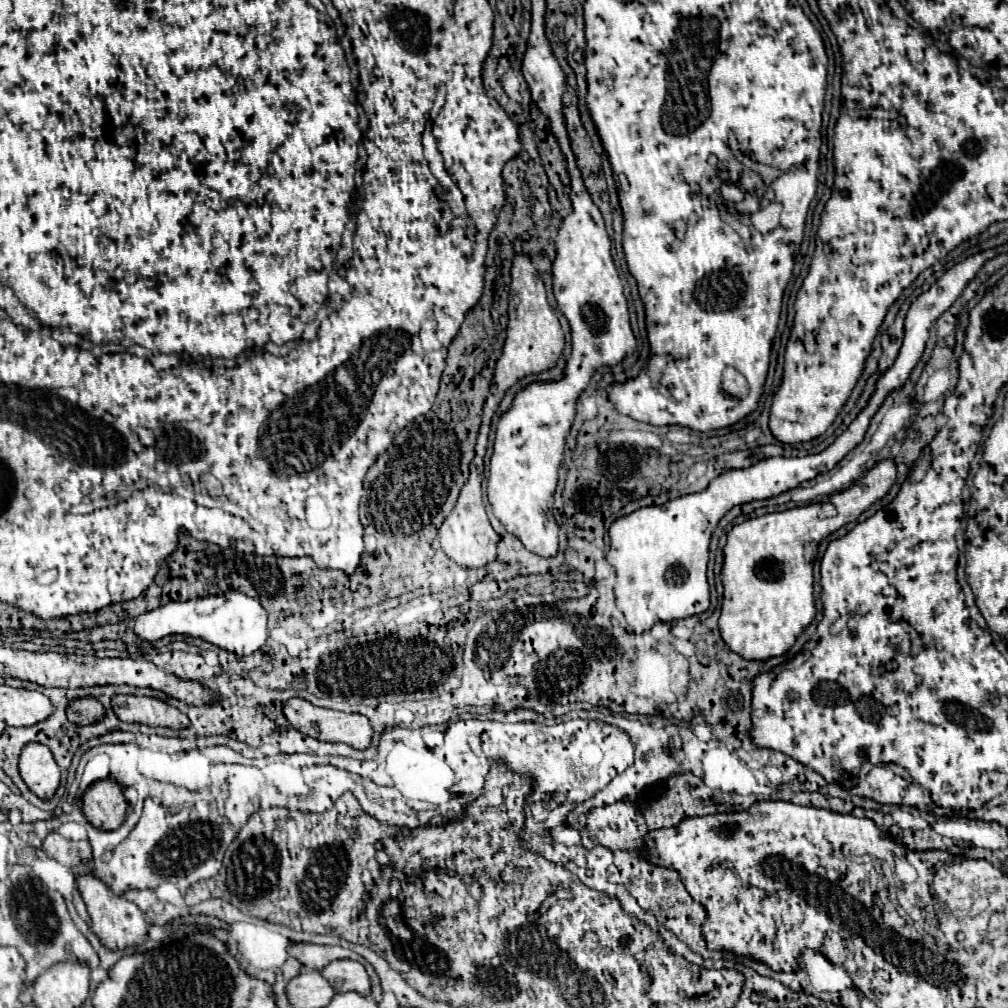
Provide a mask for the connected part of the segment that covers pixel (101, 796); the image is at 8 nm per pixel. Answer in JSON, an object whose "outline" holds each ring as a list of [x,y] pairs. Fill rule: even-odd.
{"outline":[[[110,777],[90,785],[82,797],[82,813],[96,829],[118,829],[128,813],[128,801],[122,787]]]}

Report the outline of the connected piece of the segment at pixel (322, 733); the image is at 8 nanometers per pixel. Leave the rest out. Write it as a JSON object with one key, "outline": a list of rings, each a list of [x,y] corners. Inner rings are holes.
{"outline":[[[290,699],[284,703],[284,715],[294,729],[298,729],[300,733],[304,733],[308,737],[328,741],[328,743],[346,743],[354,749],[368,749],[370,747],[372,725],[370,725],[368,717],[364,717],[360,713],[342,713],[342,711],[316,707],[304,699]]]}

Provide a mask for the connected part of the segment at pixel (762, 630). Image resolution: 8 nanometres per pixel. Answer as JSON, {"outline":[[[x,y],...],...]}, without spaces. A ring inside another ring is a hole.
{"outline":[[[886,459],[876,463],[854,487],[832,495],[824,503],[768,513],[734,525],[724,547],[722,567],[724,601],[718,629],[724,643],[740,657],[754,661],[766,661],[786,653],[816,615],[812,563],[818,543],[832,531],[852,523],[860,513],[882,499],[894,483],[896,465],[892,459]],[[830,507],[834,507],[834,511]],[[828,513],[834,515],[828,517]]]}

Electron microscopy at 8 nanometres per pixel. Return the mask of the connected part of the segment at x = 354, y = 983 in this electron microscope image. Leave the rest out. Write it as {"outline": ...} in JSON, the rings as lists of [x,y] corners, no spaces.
{"outline":[[[340,959],[332,961],[322,969],[322,977],[330,981],[332,989],[336,993],[346,993],[346,991],[356,991],[362,997],[370,995],[370,979],[366,969],[358,961],[350,959]]]}

